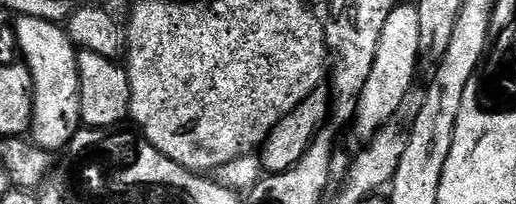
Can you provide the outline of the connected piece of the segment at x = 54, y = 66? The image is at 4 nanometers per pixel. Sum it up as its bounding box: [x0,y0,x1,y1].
[16,16,82,153]

